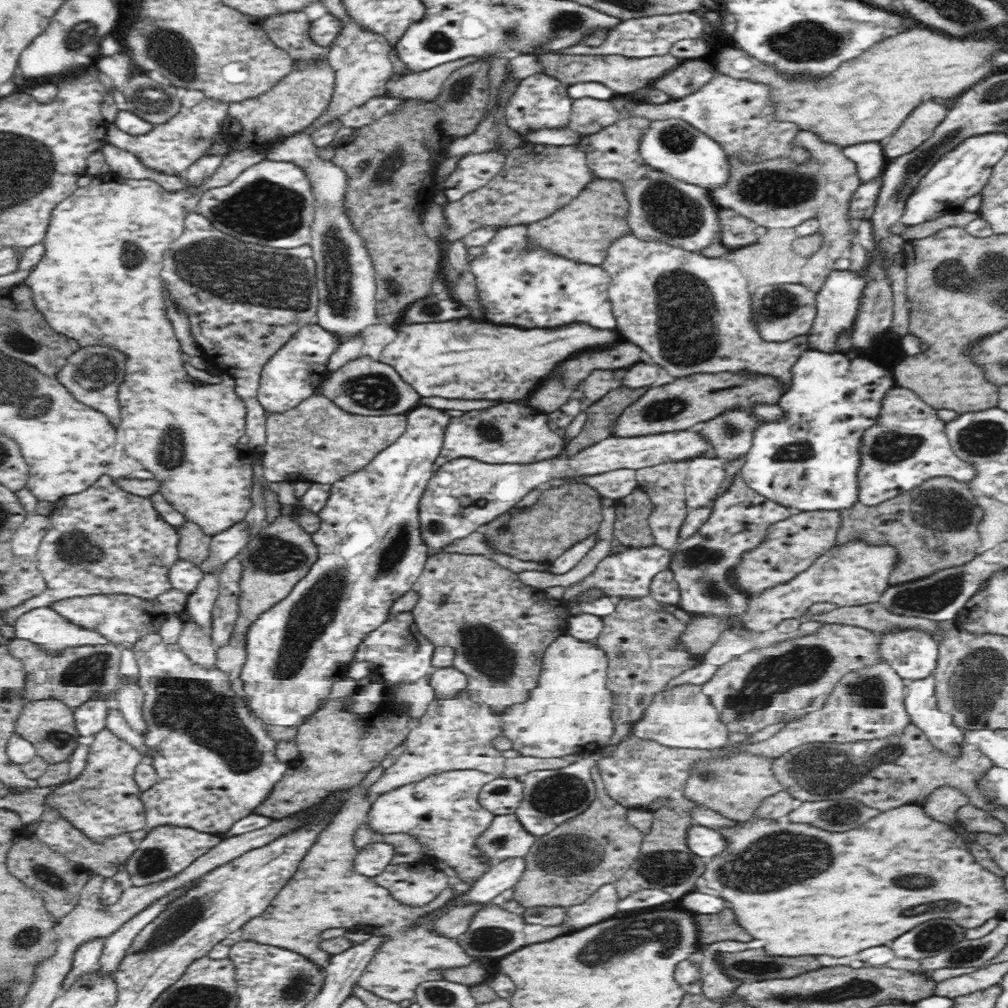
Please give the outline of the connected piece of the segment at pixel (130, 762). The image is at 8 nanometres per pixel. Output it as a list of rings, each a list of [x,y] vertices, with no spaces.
[[[104,727],[93,735],[94,742],[88,752],[88,762],[80,776],[66,780],[52,788],[46,796],[46,810],[58,813],[72,828],[80,831],[88,840],[104,844],[114,836],[147,829],[146,814],[141,792],[135,780],[135,769],[145,762],[146,756],[132,744]]]

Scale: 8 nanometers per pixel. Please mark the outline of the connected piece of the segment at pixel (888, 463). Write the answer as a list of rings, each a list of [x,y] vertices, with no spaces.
[[[894,386],[882,396],[877,421],[862,433],[859,444],[860,466],[857,472],[857,500],[866,506],[880,504],[890,498],[921,485],[934,477],[950,477],[969,484],[978,476],[974,465],[962,460],[952,450],[945,433],[945,422],[935,413],[935,409],[924,403],[912,390]]]

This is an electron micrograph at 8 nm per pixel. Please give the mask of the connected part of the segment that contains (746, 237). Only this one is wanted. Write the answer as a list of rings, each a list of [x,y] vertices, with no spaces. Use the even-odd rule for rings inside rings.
[[[725,208],[718,210],[718,221],[720,222],[720,230],[722,234],[712,243],[722,243],[724,246],[730,246],[735,249],[755,243],[762,233],[762,228],[755,222],[742,216],[740,213]]]

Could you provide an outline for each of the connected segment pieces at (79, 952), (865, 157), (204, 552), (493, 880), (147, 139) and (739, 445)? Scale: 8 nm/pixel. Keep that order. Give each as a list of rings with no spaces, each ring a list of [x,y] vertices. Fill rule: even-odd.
[[[98,937],[80,943],[73,952],[70,970],[62,981],[61,993],[70,990],[82,976],[97,970],[106,937]]]
[[[862,144],[862,146],[854,146],[854,148],[844,148],[844,152],[846,152],[846,156],[850,156],[850,160],[856,162],[858,178],[862,184],[882,176],[884,152],[882,152],[880,144]]]
[[[192,521],[184,522],[175,531],[178,534],[177,553],[180,559],[199,565],[208,558],[213,536],[208,536]]]
[[[523,858],[508,859],[504,862],[492,864],[491,870],[482,876],[476,883],[463,893],[453,896],[447,900],[441,907],[419,916],[413,926],[426,926],[436,922],[446,914],[446,910],[454,906],[474,906],[482,904],[483,906],[491,903],[493,898],[502,894],[504,890],[513,888],[526,870],[525,860]]]
[[[205,97],[200,104],[192,108],[182,108],[180,112],[167,122],[153,125],[146,134],[131,135],[120,130],[115,123],[108,126],[104,144],[110,144],[118,150],[124,150],[136,156],[144,168],[165,174],[166,176],[182,176],[196,160],[206,154],[213,144],[213,138],[220,132],[226,118],[228,104],[219,104]]]
[[[752,403],[749,407],[730,407],[718,413],[715,417],[702,421],[695,428],[699,438],[712,450],[714,458],[728,462],[728,460],[740,460],[748,455],[752,442],[754,442],[754,432],[766,424],[766,422],[780,422],[786,418],[786,409],[779,403]]]

